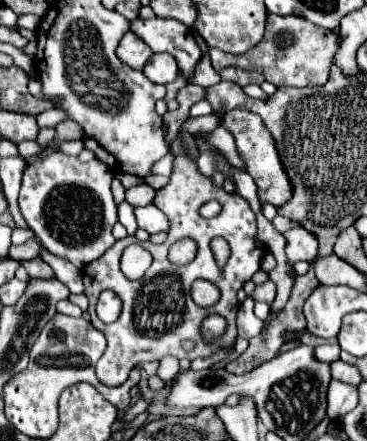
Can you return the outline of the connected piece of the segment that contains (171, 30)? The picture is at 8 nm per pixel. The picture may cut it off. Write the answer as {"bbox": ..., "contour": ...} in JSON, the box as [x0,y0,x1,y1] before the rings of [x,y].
{"bbox":[130,18,200,76],"contour":[[[152,18],[152,20],[134,20],[130,22],[130,30],[144,40],[152,52],[168,52],[176,58],[184,76],[188,76],[194,64],[200,60],[200,48],[194,40],[190,28],[172,18]]]}

